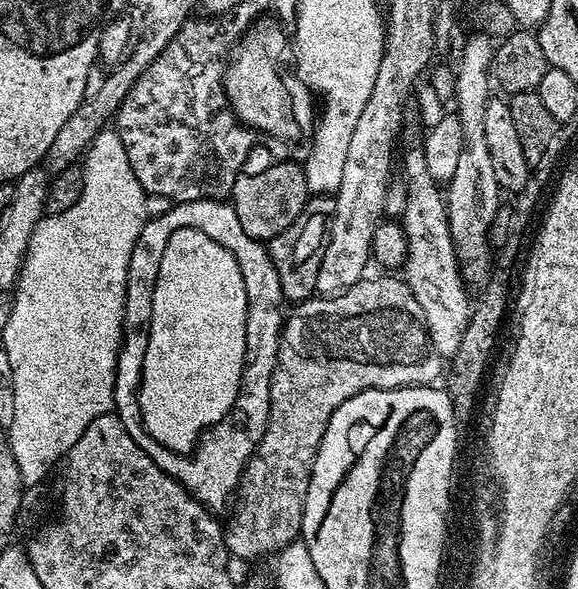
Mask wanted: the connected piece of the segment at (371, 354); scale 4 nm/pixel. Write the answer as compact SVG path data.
M395 275L383 276L387 277L368 276L344 293L312 295L306 301L298 302L292 308L295 309L292 313L290 310L286 314L271 380L271 410L267 430L243 469L237 500L230 514L231 522L226 522L225 525L227 551L232 558L244 557L251 561L254 557L265 556L266 553L275 555L300 536L303 508L315 456L321 447L325 427L329 427L329 419L333 419L333 411L337 411L341 403L370 389L404 389L406 385L431 385L438 382L435 380L438 379L439 372L444 372L444 362L439 352L431 346L421 303L413 299L413 291L409 291L406 280L399 278L398 281Z

